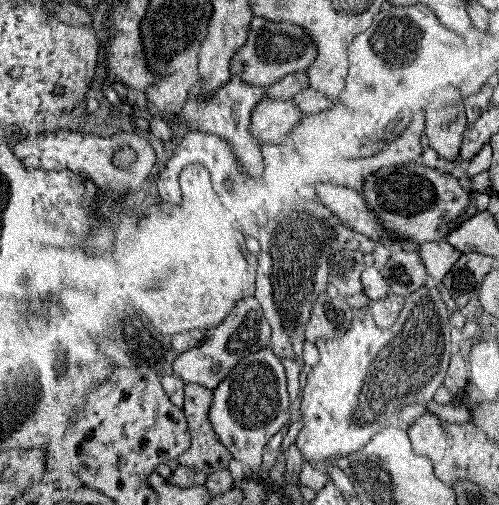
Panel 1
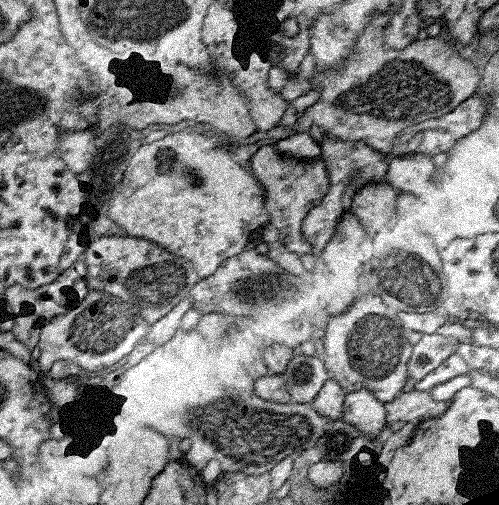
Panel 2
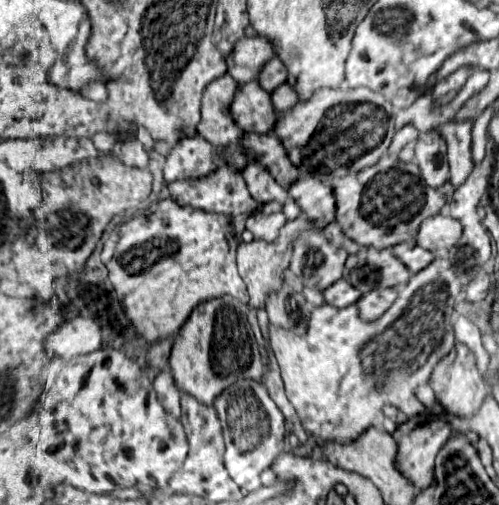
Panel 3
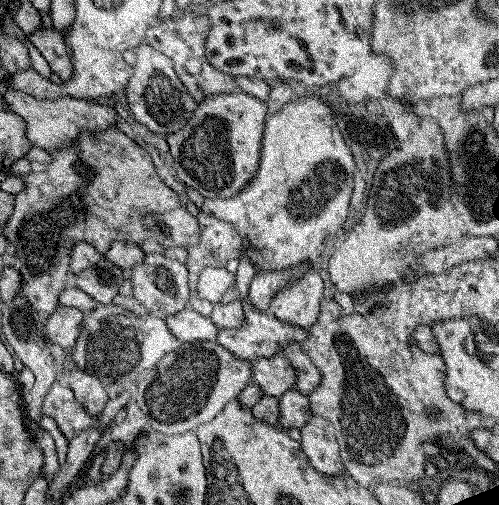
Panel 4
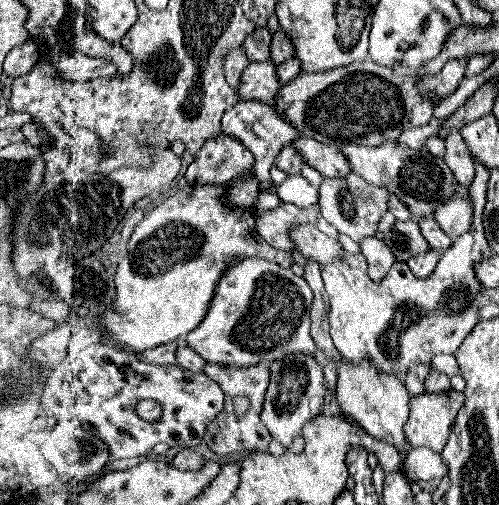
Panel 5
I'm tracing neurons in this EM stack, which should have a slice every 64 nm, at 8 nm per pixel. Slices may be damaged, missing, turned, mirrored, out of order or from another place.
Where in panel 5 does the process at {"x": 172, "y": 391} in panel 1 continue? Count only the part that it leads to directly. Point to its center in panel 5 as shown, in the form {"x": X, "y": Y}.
{"x": 194, "y": 364}

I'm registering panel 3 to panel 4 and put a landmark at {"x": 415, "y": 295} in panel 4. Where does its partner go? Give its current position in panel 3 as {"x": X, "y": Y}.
{"x": 76, "y": 129}

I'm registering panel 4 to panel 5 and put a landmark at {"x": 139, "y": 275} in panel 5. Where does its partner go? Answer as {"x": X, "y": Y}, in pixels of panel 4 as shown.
{"x": 336, "y": 157}

